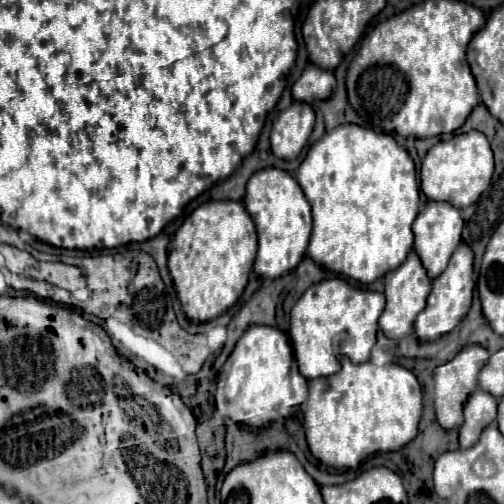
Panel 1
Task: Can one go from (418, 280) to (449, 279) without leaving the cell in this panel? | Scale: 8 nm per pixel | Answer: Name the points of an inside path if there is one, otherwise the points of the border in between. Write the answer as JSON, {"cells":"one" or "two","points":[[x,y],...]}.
{"cells":"two","points":[[414,334],[415,319],[417,318],[417,315],[419,315],[419,313],[424,309],[427,299],[429,298],[429,295],[432,291],[432,278]]}

